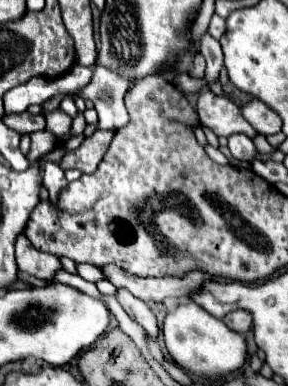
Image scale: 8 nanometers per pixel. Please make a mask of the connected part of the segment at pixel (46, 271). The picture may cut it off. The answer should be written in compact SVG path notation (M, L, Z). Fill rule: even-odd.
M18 235L16 239L16 263L18 263L18 269L32 275L32 277L38 277L38 279L44 279L44 281L52 281L54 279L54 273L58 269L62 269L62 263L58 257L50 255L50 253L42 253L42 251L36 251L26 235Z

